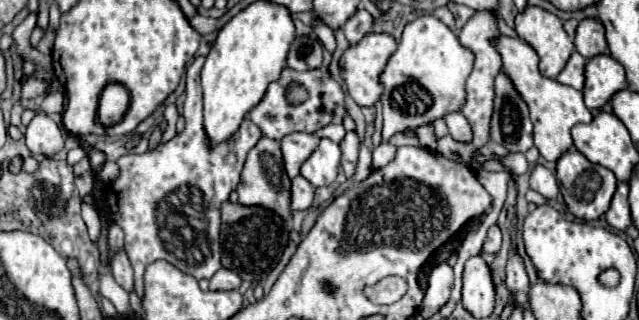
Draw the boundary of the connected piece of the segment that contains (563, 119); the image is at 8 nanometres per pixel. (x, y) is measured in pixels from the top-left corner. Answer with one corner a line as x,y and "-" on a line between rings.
496,35
492,39
492,45
502,57
504,63
504,73
508,79
512,79
512,85
516,91
520,91
520,97
530,109
530,119
534,123
534,145
538,147
540,155
546,161
556,161
564,151
572,147
572,137
570,137
570,127
576,123
590,123
592,115
584,105
582,91
576,91
568,85
558,83
556,79
548,79
540,75
538,71
538,55
536,51
522,41
520,37
508,37
508,35

